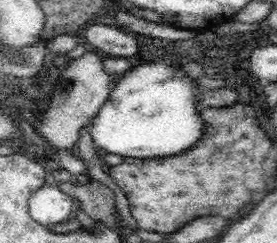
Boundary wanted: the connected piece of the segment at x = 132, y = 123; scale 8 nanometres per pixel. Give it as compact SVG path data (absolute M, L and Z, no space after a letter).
M146 62L146 66L142 64L128 72L99 108L89 127L93 144L103 153L130 159L174 156L190 150L205 135L206 128L194 108L196 94L198 88L182 70L164 66L164 62Z

